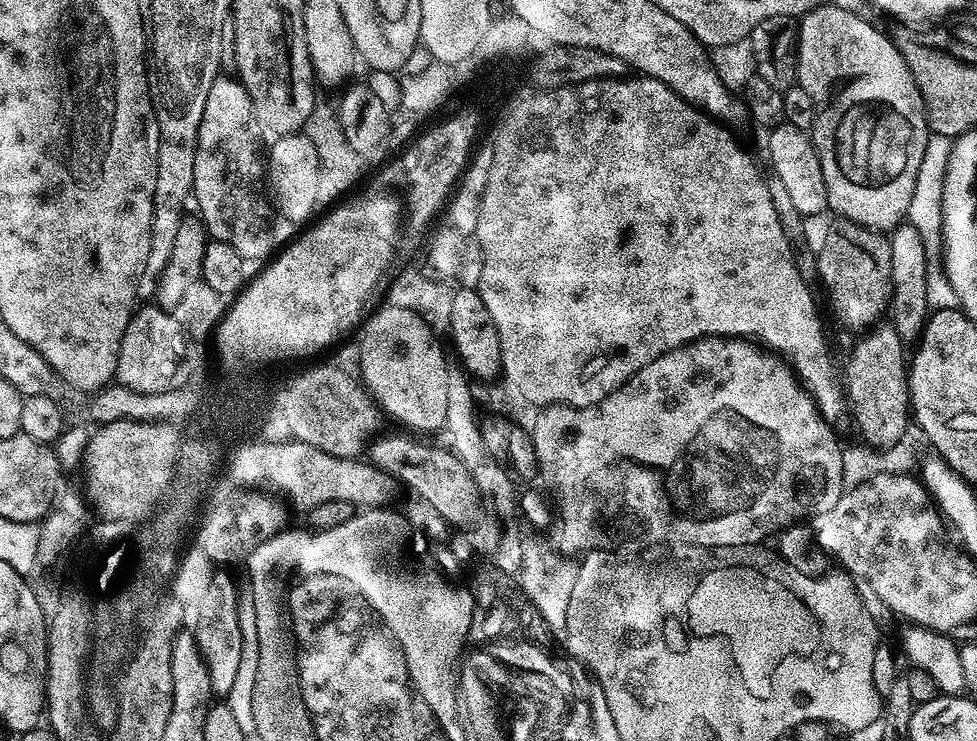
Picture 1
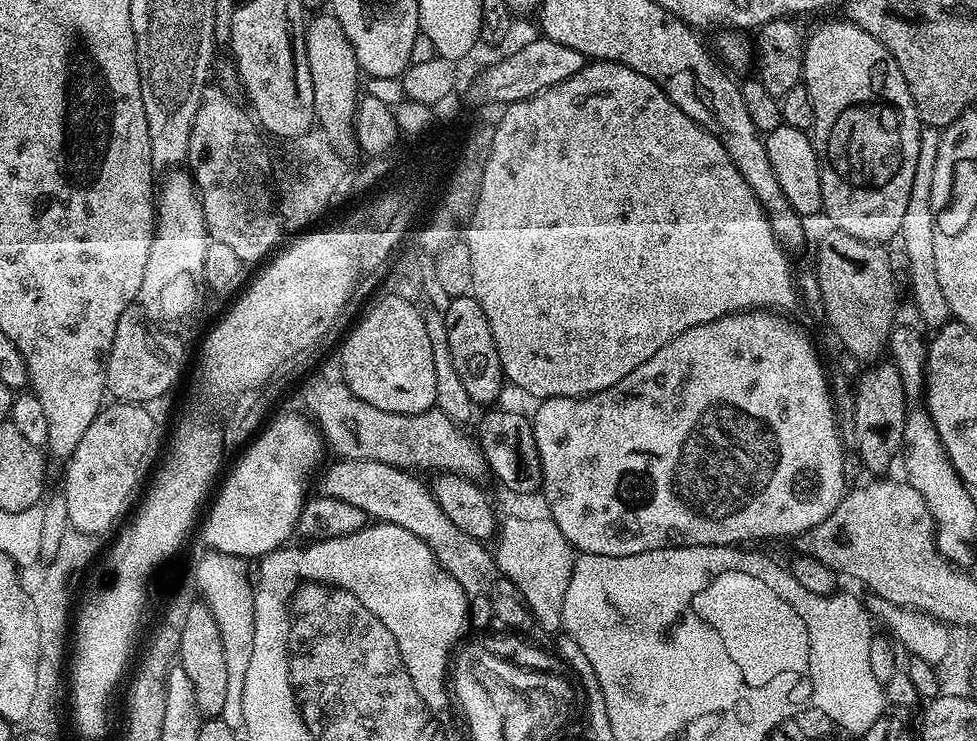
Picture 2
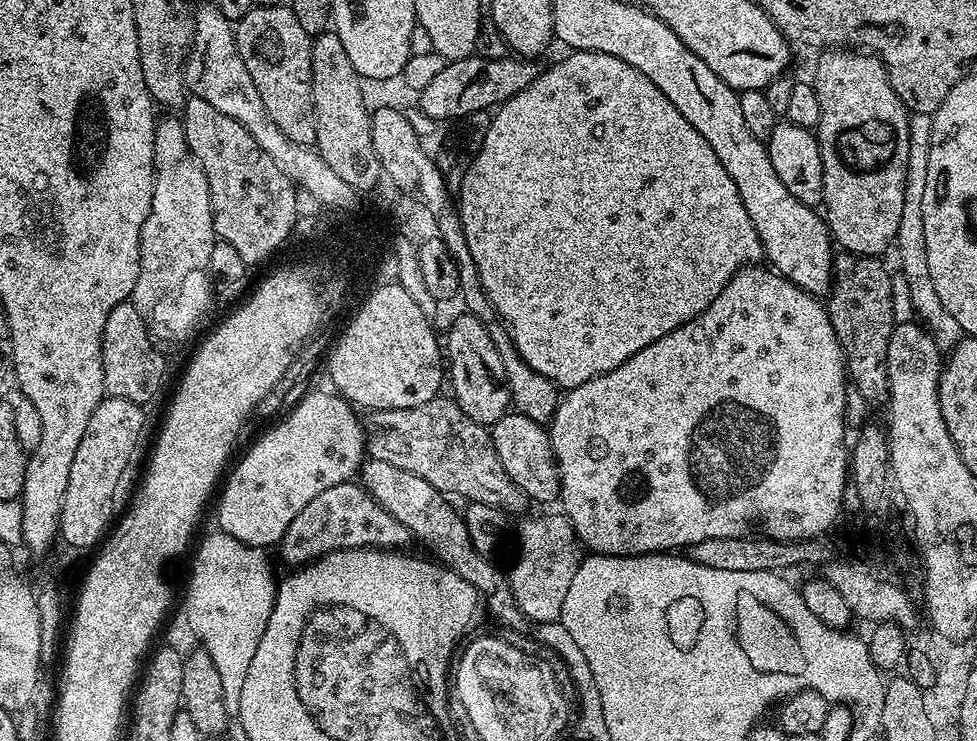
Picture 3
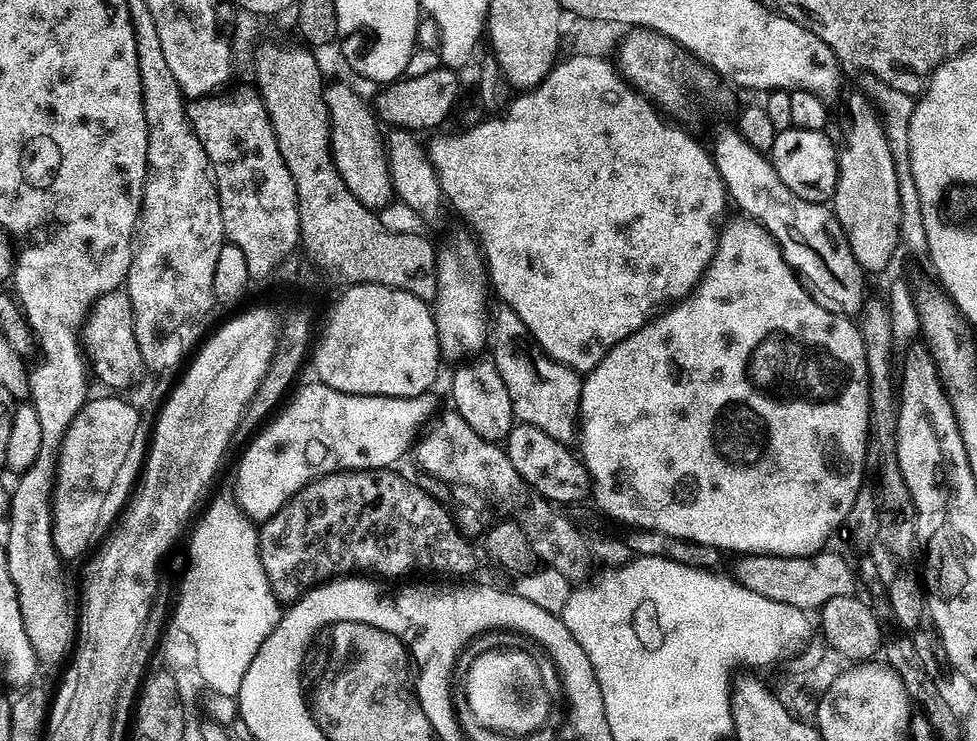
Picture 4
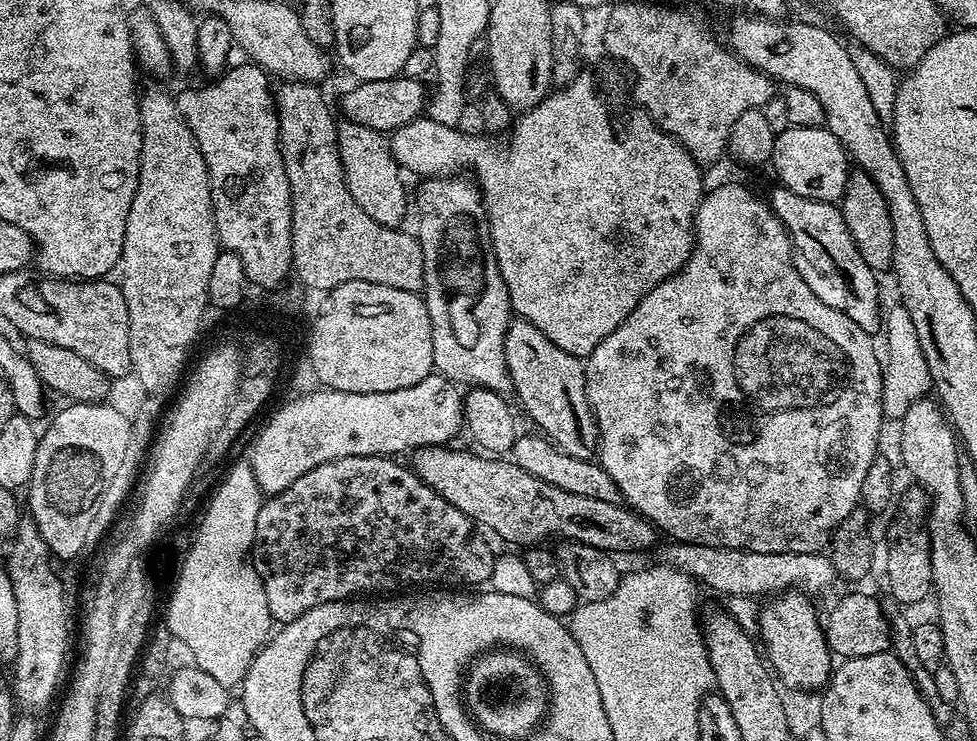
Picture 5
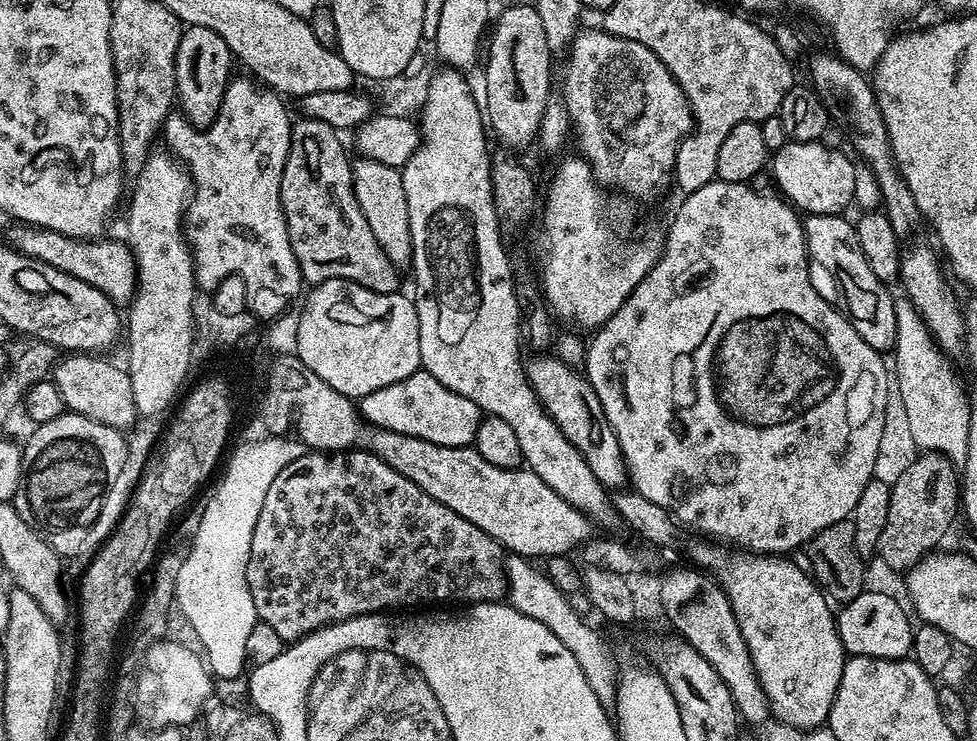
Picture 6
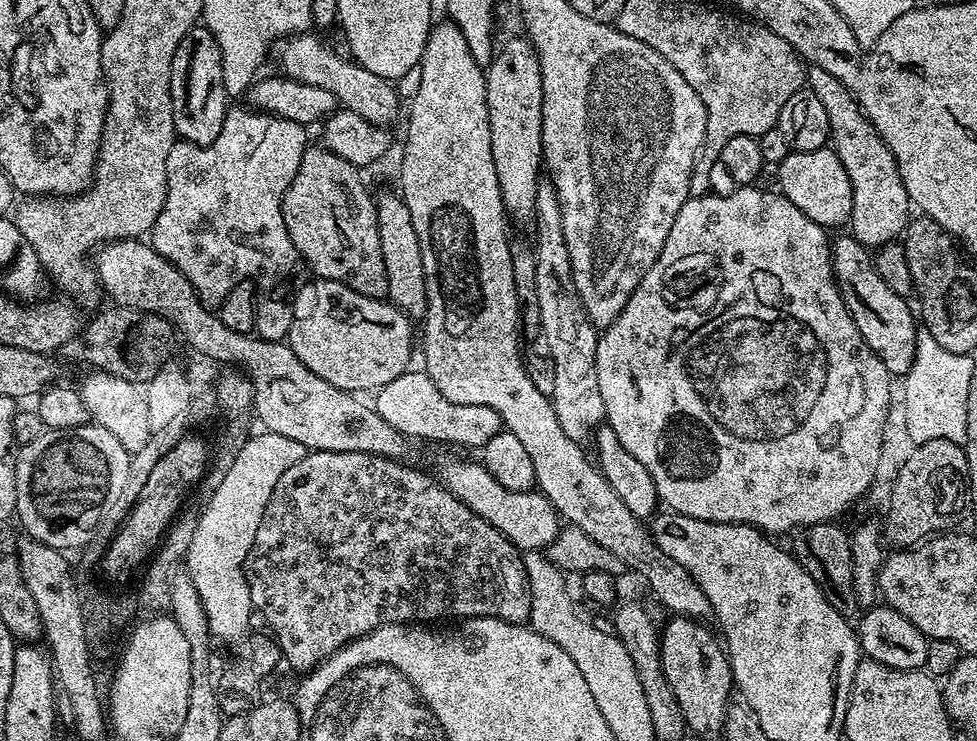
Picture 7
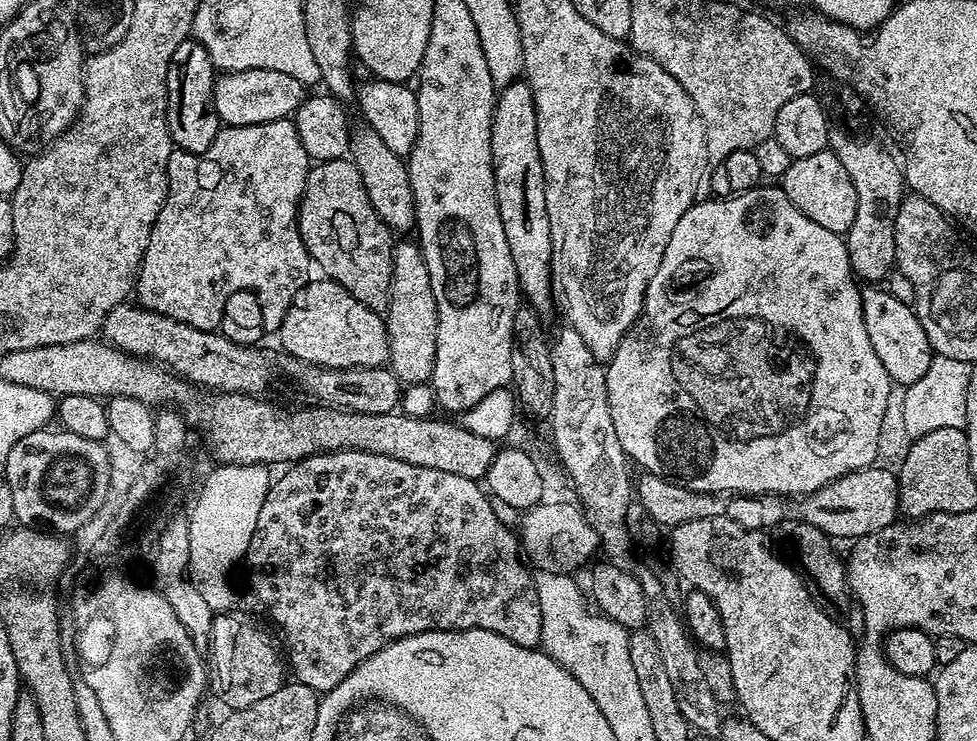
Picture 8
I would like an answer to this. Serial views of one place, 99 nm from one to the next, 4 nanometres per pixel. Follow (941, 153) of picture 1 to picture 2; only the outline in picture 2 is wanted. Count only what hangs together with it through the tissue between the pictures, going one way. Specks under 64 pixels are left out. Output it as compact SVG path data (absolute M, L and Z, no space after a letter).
M927 126L920 129L920 149L918 150L918 170L914 174L914 186L910 190L910 202L906 205L906 215L902 217L899 243L904 243L908 258L910 284L912 286L911 301L918 306L918 314L922 314L922 322L930 330L937 330L953 319L950 306L946 302L946 294L942 294L942 286L938 282L938 269L934 267L934 226L936 221L932 210L932 187L934 186L934 168L938 162L941 129Z

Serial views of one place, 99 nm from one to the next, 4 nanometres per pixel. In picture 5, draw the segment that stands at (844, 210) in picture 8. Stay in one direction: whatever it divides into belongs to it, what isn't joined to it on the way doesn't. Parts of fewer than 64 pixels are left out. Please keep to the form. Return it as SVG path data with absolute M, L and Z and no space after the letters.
M826 126L790 127L776 136L770 168L776 171L776 176L780 179L777 181L794 194L818 202L836 204L844 199L844 191L850 175L850 157L838 142L838 138L834 138L834 134L830 134Z

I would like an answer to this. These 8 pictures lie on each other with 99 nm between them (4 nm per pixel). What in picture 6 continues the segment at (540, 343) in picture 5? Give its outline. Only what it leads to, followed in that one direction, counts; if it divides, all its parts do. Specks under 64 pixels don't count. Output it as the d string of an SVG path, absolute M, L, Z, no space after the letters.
M556 354L536 356L526 364L528 381L532 384L534 394L546 414L566 434L566 438L582 454L586 466L598 478L598 482L609 490L620 490L629 483L628 469L624 466L624 455L618 446L618 438L606 418L606 410L602 410L602 402L598 402L598 394L592 389L592 383L583 371L561 360Z

